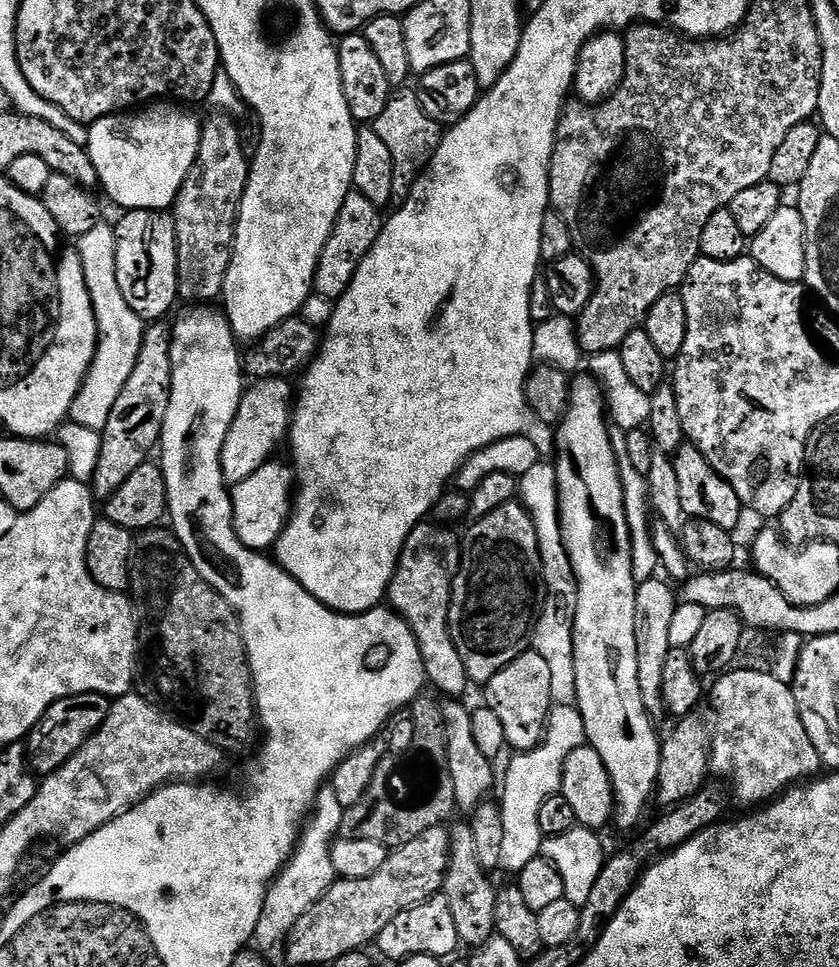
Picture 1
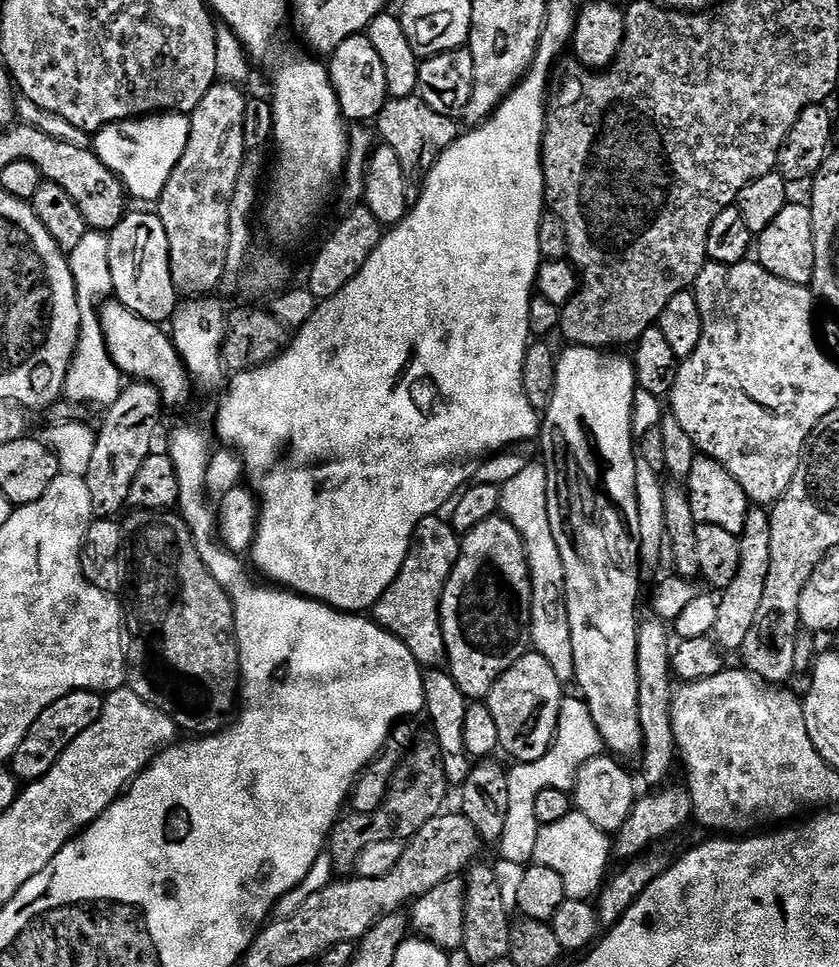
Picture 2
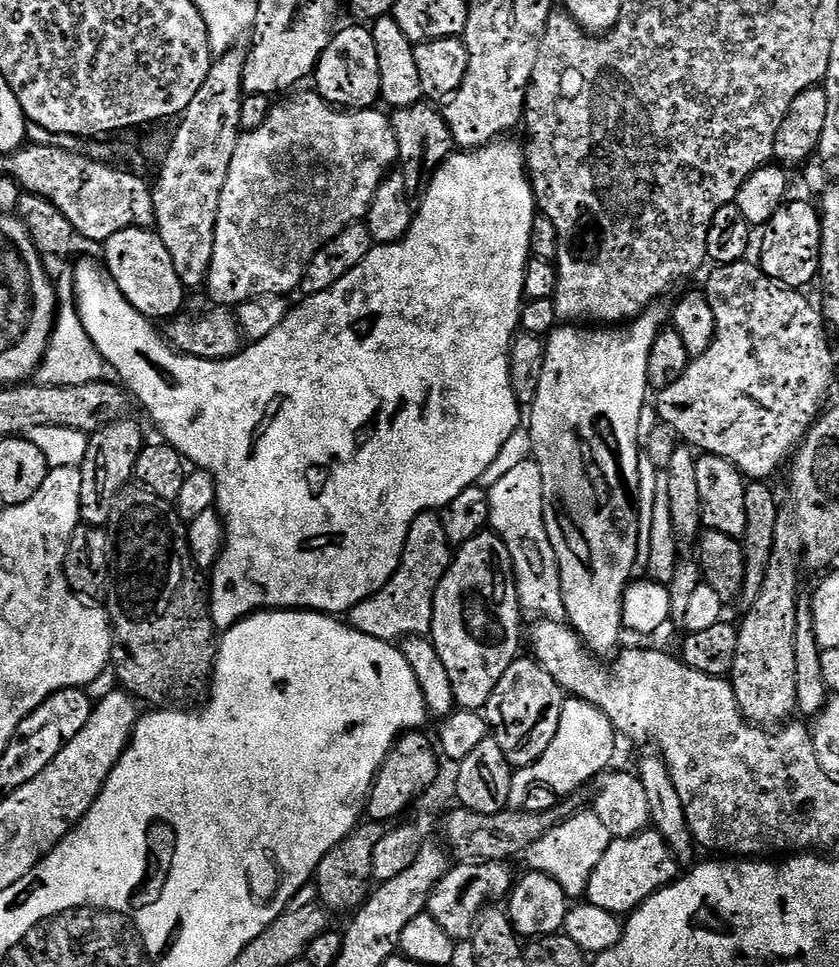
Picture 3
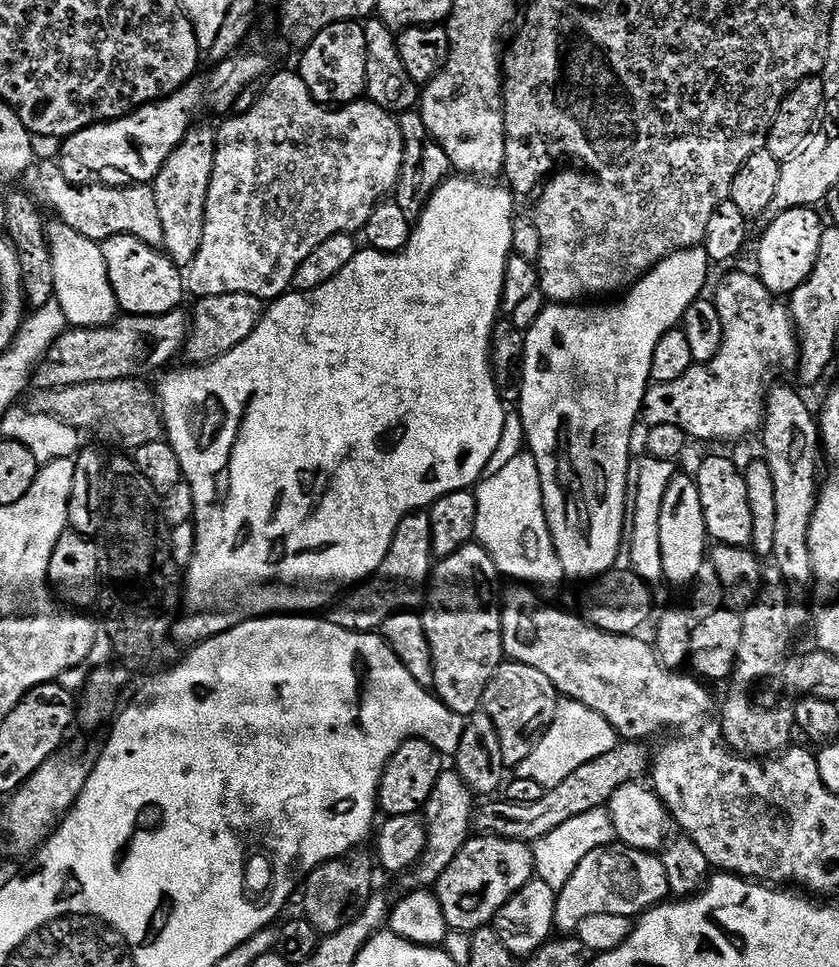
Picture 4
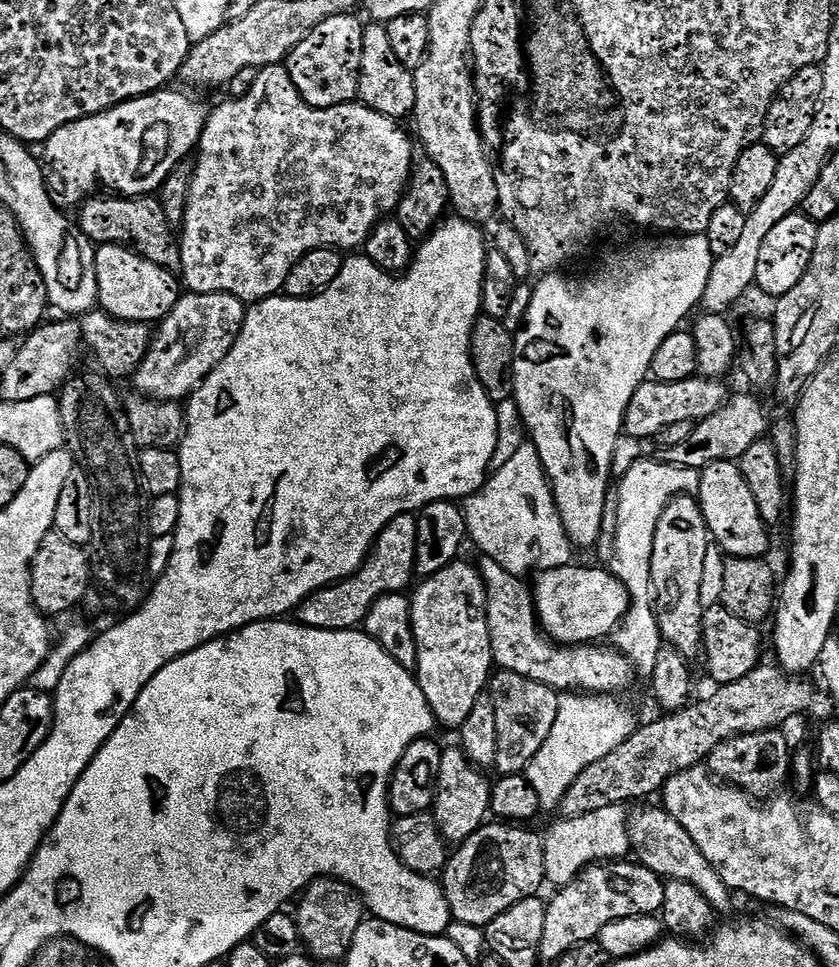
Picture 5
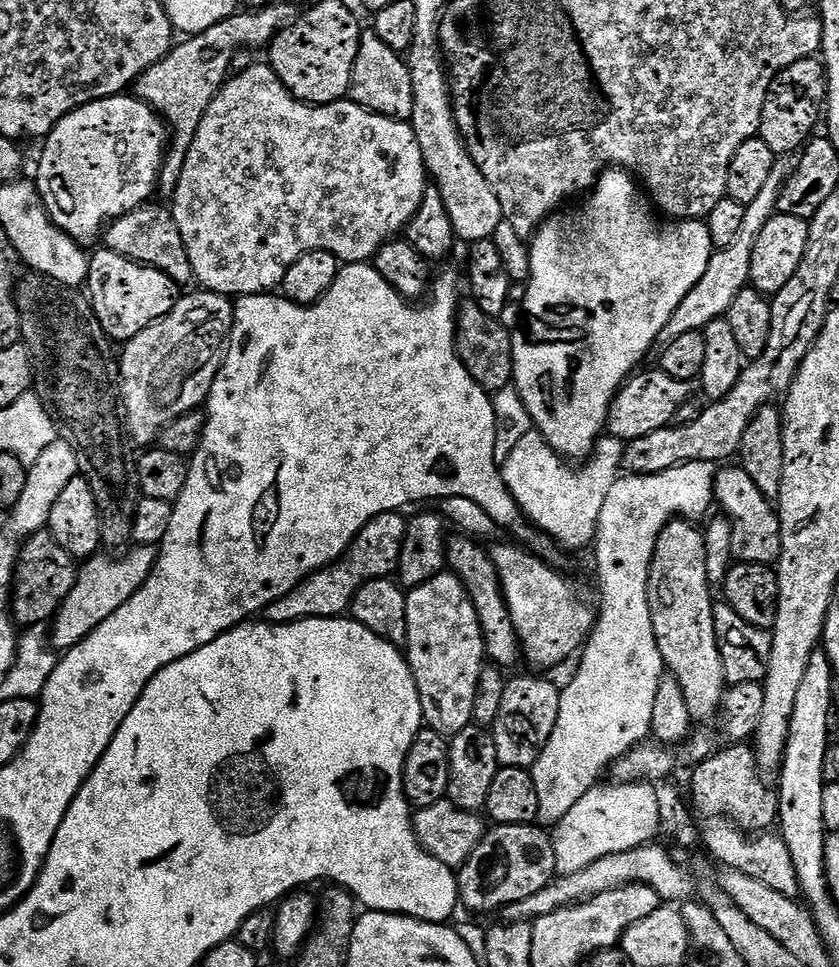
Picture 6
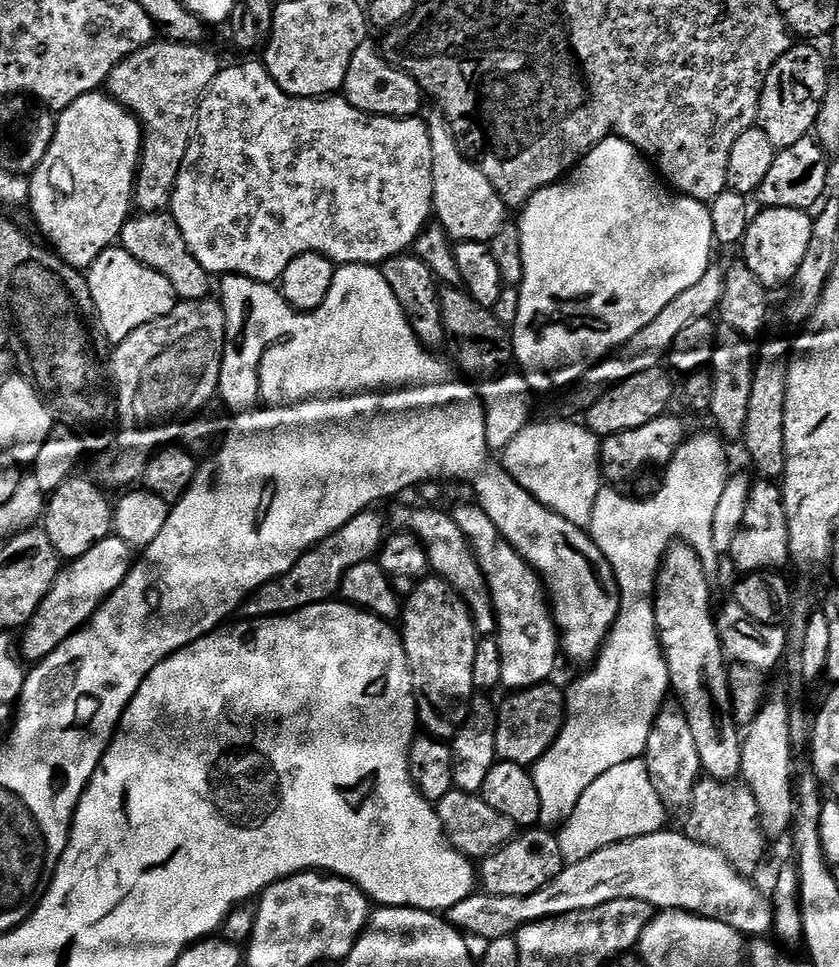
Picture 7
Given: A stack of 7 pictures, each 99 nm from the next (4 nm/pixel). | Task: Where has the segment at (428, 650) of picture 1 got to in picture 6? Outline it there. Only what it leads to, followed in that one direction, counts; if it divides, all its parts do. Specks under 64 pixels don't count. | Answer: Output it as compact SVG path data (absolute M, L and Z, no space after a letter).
M403 511L378 514L354 538L354 542L335 564L312 572L290 594L278 598L266 610L269 624L293 624L296 620L310 618L340 618L351 609L354 596L371 580L389 579L399 569L402 554L402 538L406 538L408 520Z

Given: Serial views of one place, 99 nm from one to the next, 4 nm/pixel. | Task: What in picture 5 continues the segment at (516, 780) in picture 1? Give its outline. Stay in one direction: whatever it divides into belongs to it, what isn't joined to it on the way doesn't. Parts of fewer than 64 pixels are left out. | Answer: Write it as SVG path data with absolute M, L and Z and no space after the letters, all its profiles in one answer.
M564 694L560 696L558 706L558 718L554 718L554 727L550 729L550 738L542 742L542 750L531 760L526 769L526 775L530 786L534 786L534 791L538 793L538 802L541 809L556 809L563 803L564 795L568 787L590 766L590 762L598 762L598 758L606 758L614 746L622 746L626 738L636 731L638 720L632 717L632 712L617 697L612 694Z

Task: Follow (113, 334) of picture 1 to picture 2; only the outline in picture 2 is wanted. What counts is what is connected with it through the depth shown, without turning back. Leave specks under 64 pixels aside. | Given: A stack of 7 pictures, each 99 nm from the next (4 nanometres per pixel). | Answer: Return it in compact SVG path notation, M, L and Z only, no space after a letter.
M89 230L85 238L82 238L82 241L78 242L74 250L68 254L68 257L78 298L80 334L71 366L68 368L63 395L69 403L81 406L96 404L102 406L101 408L109 408L123 392L124 376L117 364L110 358L99 316L101 304L113 293L108 236L102 232Z

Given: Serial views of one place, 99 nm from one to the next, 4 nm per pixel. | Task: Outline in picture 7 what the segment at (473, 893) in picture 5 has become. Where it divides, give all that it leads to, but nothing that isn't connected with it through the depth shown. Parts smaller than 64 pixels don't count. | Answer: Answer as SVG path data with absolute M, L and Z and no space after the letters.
M539 826L521 831L506 846L492 856L483 857L478 864L478 884L481 889L499 896L525 896L542 890L566 867L562 858L560 841L551 831Z

